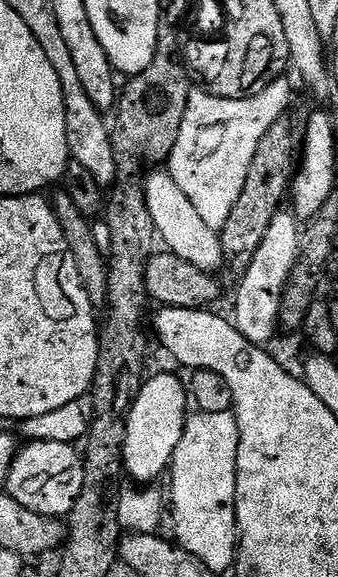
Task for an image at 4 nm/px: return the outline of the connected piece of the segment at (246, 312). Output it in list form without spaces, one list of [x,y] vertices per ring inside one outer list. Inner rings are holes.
[[[281,209],[273,217],[273,225],[269,225],[269,233],[265,233],[265,241],[257,249],[253,261],[247,266],[243,279],[239,283],[239,292],[235,295],[235,327],[250,343],[267,345],[280,330],[279,314],[283,294],[287,292],[287,282],[299,255],[301,223],[290,210]]]

